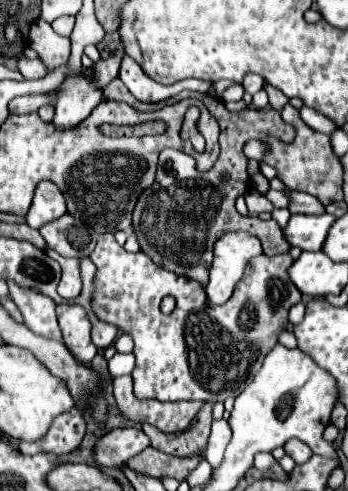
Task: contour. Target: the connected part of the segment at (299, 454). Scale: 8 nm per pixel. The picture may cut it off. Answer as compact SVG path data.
M289 440L285 446L285 452L297 462L297 464L305 464L311 456L313 456L313 452L309 450L309 446L305 444L305 442L301 442L301 440Z

